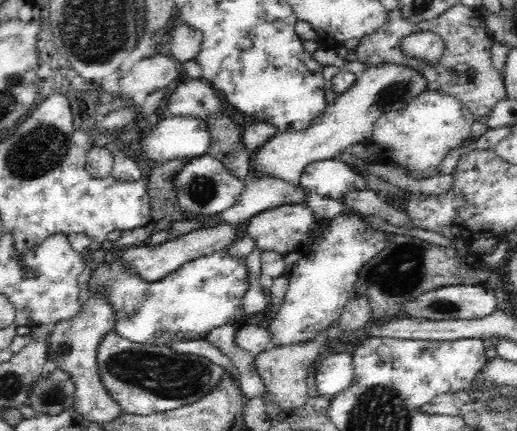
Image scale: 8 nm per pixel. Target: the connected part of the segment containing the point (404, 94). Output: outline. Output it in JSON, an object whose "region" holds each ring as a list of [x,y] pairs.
{"region":[[[392,61],[367,66],[364,72],[357,75],[357,81],[350,90],[337,95],[333,102],[327,104],[324,114],[312,122],[311,128],[301,132],[277,132],[270,142],[258,150],[254,160],[250,160],[250,169],[254,167],[258,171],[300,185],[300,177],[309,164],[334,159],[347,146],[365,144],[366,138],[372,136],[374,122],[379,116],[399,110],[404,103],[426,90],[426,77],[416,67]]]}

